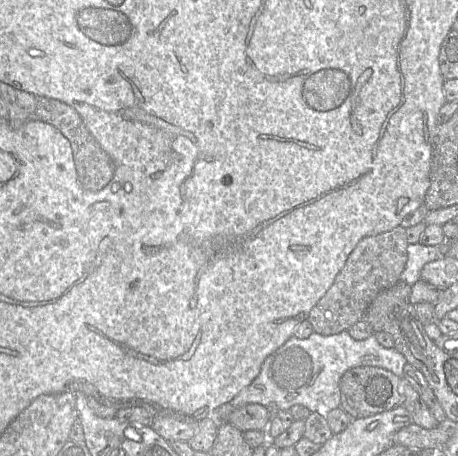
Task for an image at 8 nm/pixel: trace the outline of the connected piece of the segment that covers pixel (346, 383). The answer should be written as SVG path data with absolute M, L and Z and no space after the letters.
M375 366L351 368L340 380L340 407L353 419L358 419L403 406L405 398L399 392L399 381L400 377L385 368Z

